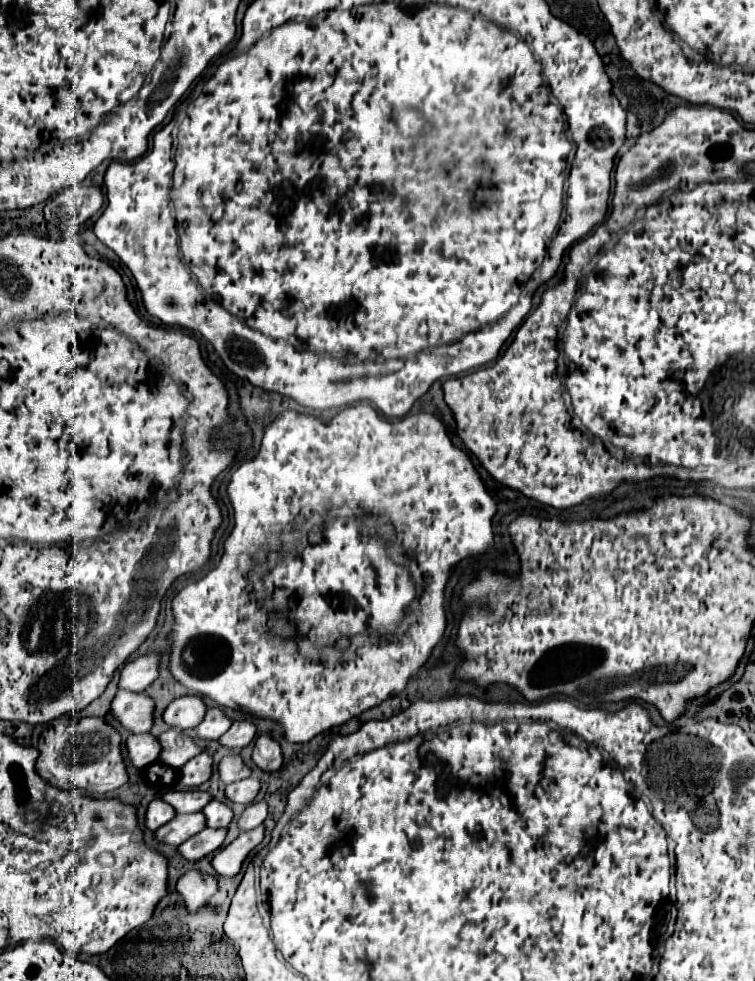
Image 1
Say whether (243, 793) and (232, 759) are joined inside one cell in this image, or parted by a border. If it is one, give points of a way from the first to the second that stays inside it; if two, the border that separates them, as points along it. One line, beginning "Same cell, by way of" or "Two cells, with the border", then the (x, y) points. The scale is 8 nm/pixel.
Two cells, with the border (226, 787), (229, 784), (233, 784), (233, 782), (240, 782), (241, 780), (245, 780), (245, 778), (250, 778), (254, 773)

